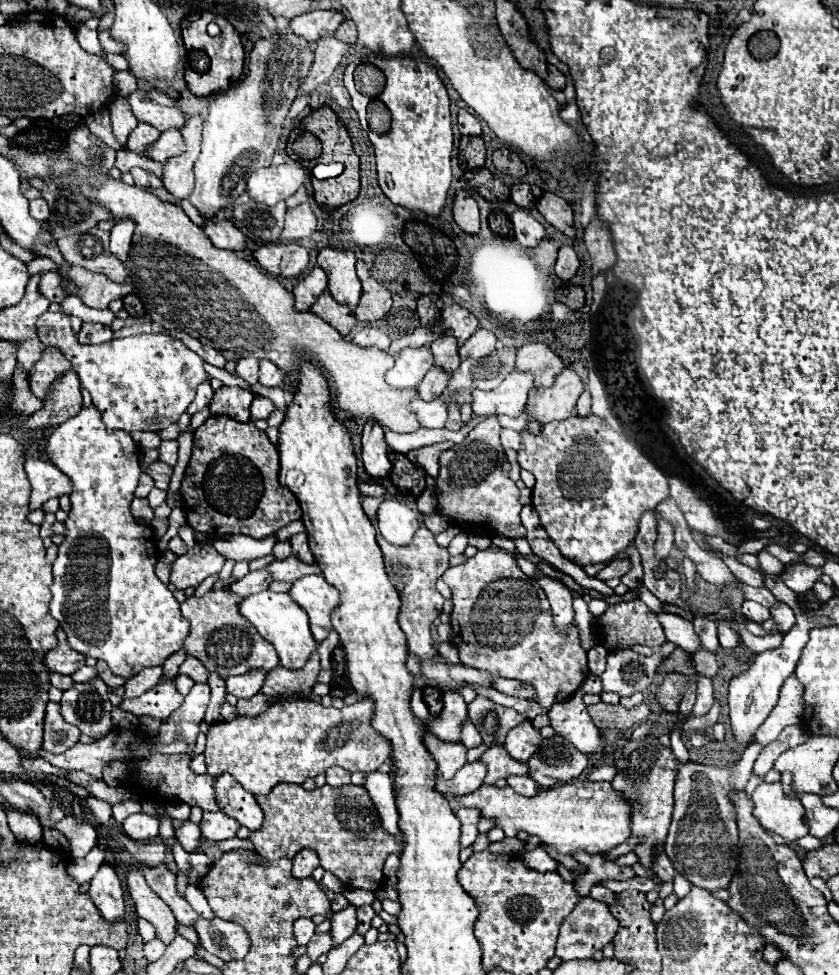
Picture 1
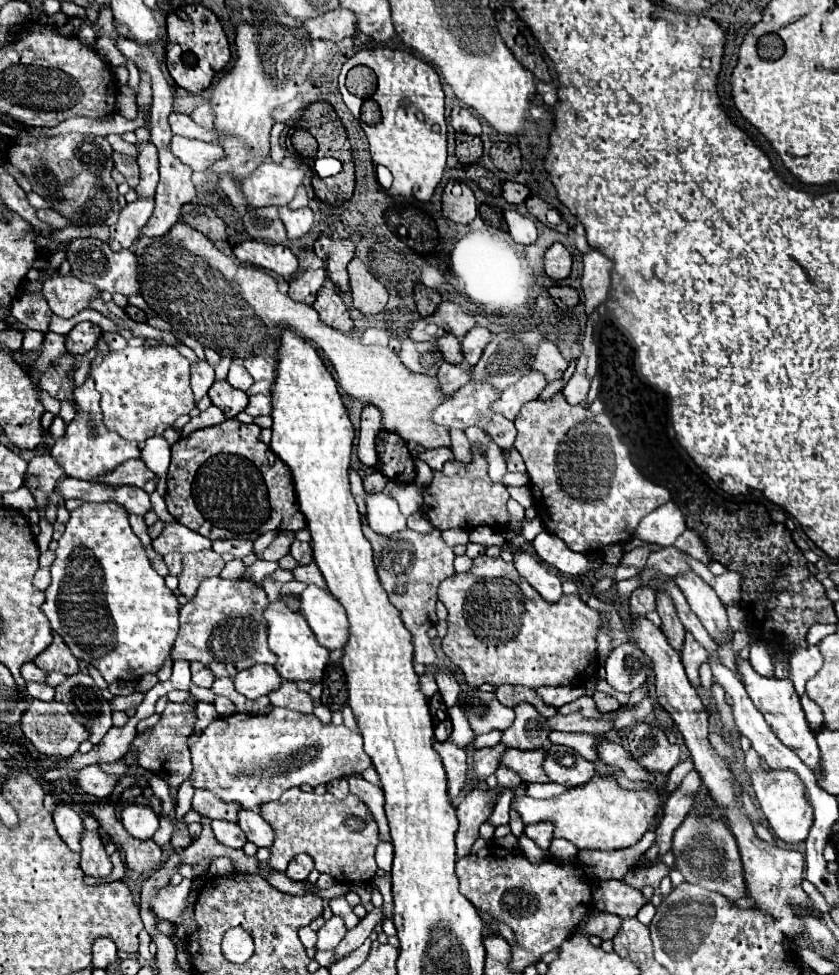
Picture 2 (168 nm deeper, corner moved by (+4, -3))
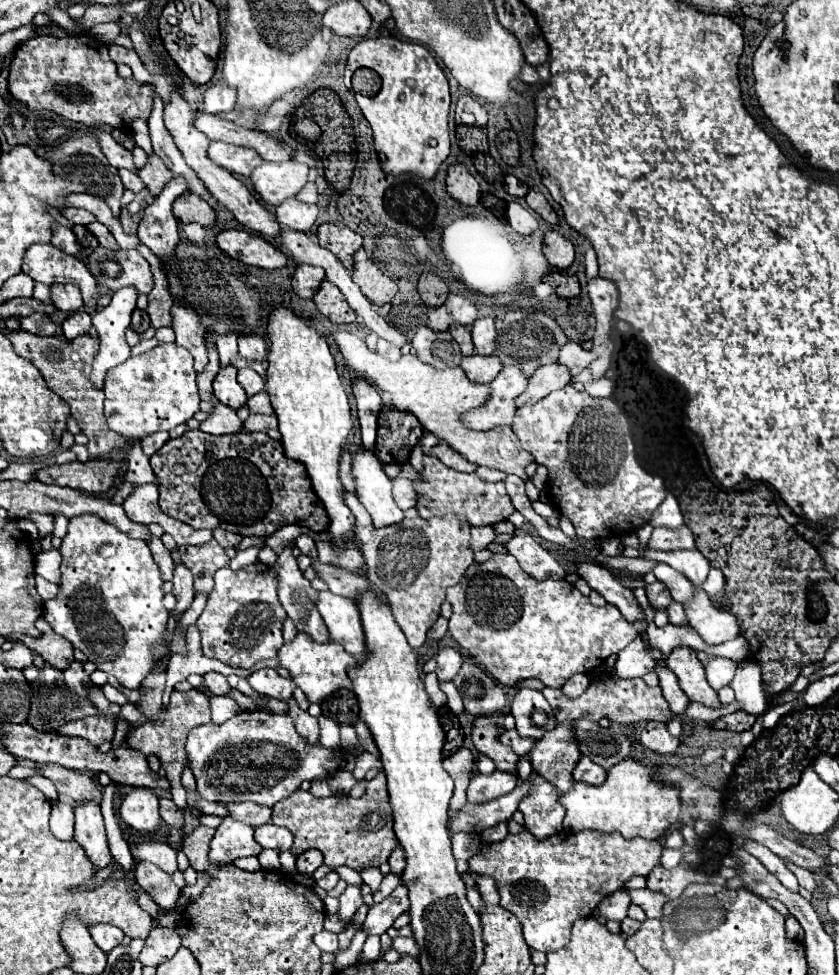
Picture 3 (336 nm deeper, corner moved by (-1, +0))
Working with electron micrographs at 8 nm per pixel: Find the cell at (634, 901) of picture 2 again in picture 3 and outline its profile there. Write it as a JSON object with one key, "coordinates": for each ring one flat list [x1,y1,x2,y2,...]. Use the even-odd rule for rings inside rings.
{"coordinates":[[634,889,634,891,628,891,628,893,632,897,632,903,636,903,644,909,646,917,660,919,662,907,668,901,662,893,656,893,656,891,650,891,650,889]]}

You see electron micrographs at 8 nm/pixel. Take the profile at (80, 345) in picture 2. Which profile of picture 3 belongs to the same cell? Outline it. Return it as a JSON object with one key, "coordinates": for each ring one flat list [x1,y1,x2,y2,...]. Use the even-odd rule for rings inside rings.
{"coordinates":[[76,311,62,323,62,329,64,329,64,335,68,341,72,341,78,335,88,333,90,327,92,327,92,319,86,311]]}

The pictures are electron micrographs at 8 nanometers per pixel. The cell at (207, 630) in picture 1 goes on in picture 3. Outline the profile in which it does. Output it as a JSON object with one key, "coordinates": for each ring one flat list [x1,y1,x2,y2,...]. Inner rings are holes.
{"coordinates":[[260,561,238,571,222,567,220,571,216,571,214,581,216,585,208,597,206,609,196,621,202,633,204,655,226,665,246,669,262,659,276,657,278,649,284,645,282,623,286,619,286,611,278,601,274,567]]}

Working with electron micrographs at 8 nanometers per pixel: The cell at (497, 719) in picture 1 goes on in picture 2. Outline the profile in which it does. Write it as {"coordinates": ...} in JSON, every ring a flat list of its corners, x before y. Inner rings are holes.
{"coordinates":[[463,684,459,694,459,708,467,716,473,732,485,734,491,730,505,730,515,720,515,710,503,706,493,692,483,692]]}

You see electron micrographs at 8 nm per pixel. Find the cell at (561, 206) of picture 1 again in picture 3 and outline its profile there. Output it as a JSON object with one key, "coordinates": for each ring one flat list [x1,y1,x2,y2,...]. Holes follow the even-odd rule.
{"coordinates":[[528,191,528,195,526,195,524,199,526,199,526,203,528,203,544,221,548,221,548,223,556,223,556,221,558,221,556,211,550,207,550,203,546,201,546,197,544,197,542,193,538,193,538,191]]}

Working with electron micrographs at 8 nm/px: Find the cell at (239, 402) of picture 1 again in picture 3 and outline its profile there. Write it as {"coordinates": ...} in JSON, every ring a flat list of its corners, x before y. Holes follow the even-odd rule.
{"coordinates":[[228,365,228,367,222,367,214,379,214,395,228,407,232,409,238,409,246,403,246,393,244,389,240,387,240,383,236,381,236,373,238,369]]}

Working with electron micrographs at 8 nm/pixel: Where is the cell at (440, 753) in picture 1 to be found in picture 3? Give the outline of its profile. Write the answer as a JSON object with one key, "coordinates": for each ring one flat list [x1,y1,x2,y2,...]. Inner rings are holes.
{"coordinates":[[462,747,454,755,444,759,444,769,448,771,448,775,454,781,454,795,450,799,450,809,458,811,466,803,466,789,468,789,472,771,474,771,474,757,472,757,470,749]]}

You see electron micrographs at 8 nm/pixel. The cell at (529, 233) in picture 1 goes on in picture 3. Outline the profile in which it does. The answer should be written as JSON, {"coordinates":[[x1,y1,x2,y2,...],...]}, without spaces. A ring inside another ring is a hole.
{"coordinates":[[512,201,508,203,506,209,506,217,508,223,520,233,520,235,530,235,534,229,538,229,538,221,532,217,532,213,528,209,524,209,520,203]]}

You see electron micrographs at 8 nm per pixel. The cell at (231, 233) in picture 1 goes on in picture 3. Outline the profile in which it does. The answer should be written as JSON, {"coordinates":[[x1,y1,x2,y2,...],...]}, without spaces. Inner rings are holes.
{"coordinates":[[194,193,180,195,180,199,176,199,172,211,174,211,176,219,182,223,196,221,200,225,214,225,214,221,216,221,214,209,202,197,196,197]]}

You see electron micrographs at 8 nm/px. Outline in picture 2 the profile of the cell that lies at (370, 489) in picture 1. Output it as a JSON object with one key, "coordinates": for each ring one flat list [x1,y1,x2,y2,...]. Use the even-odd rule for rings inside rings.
{"coordinates":[[375,470,373,474,363,478,363,488,365,488,365,492,383,492,387,482,389,480,383,474,379,474,379,470]]}

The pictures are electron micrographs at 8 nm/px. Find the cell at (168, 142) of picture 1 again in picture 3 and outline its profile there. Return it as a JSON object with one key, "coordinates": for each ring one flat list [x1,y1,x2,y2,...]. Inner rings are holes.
{"coordinates":[[218,141,210,145,208,157,220,167,232,171,234,175,244,175,244,177,248,177,260,163,264,163,260,155,248,147,236,147]]}

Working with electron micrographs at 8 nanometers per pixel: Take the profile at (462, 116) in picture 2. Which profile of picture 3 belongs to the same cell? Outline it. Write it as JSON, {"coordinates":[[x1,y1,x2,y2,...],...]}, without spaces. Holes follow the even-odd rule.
{"coordinates":[[460,95,456,103,456,123,484,127,486,121,488,121,486,107,478,99,474,99,472,95]]}

